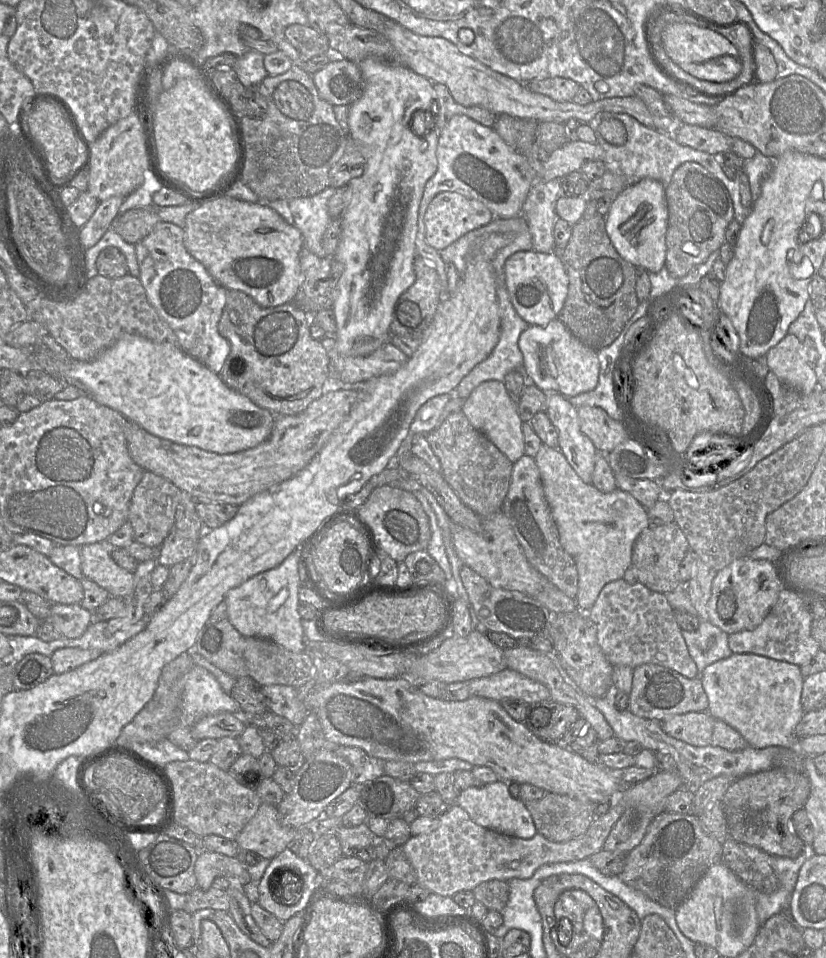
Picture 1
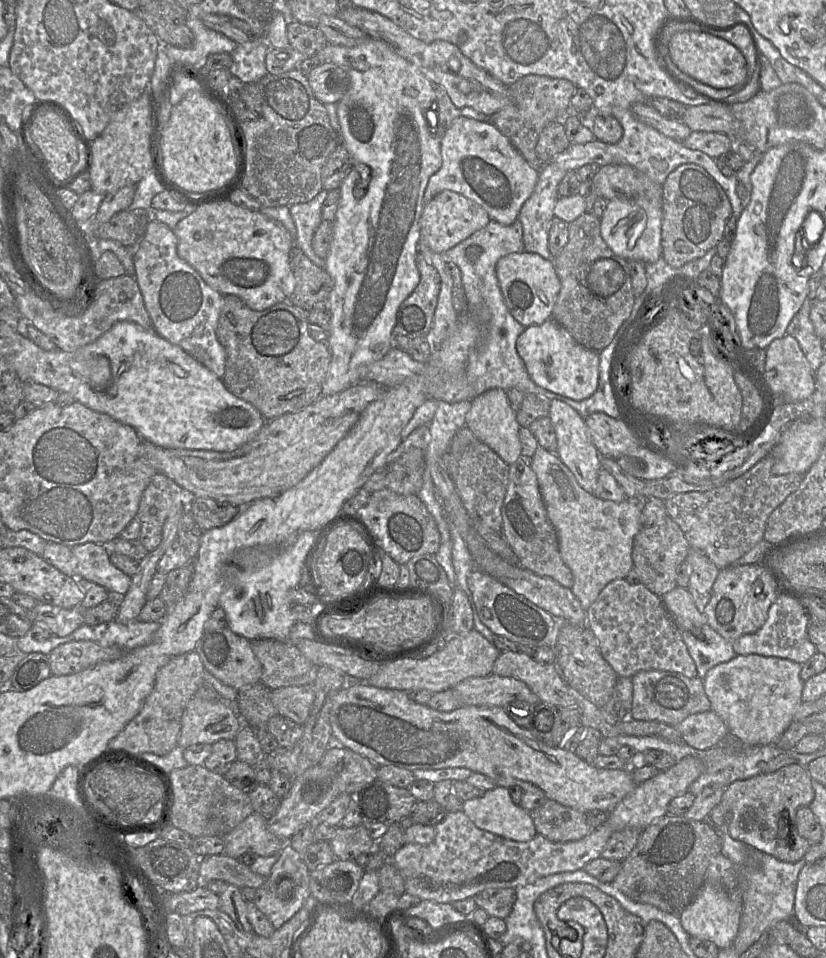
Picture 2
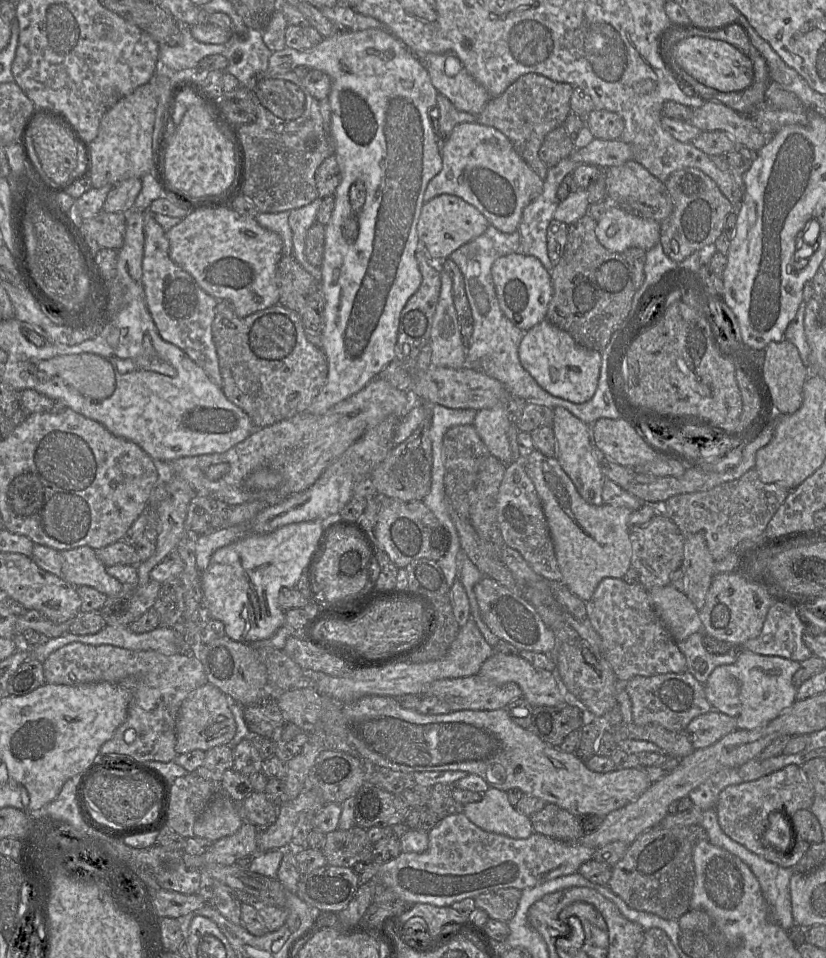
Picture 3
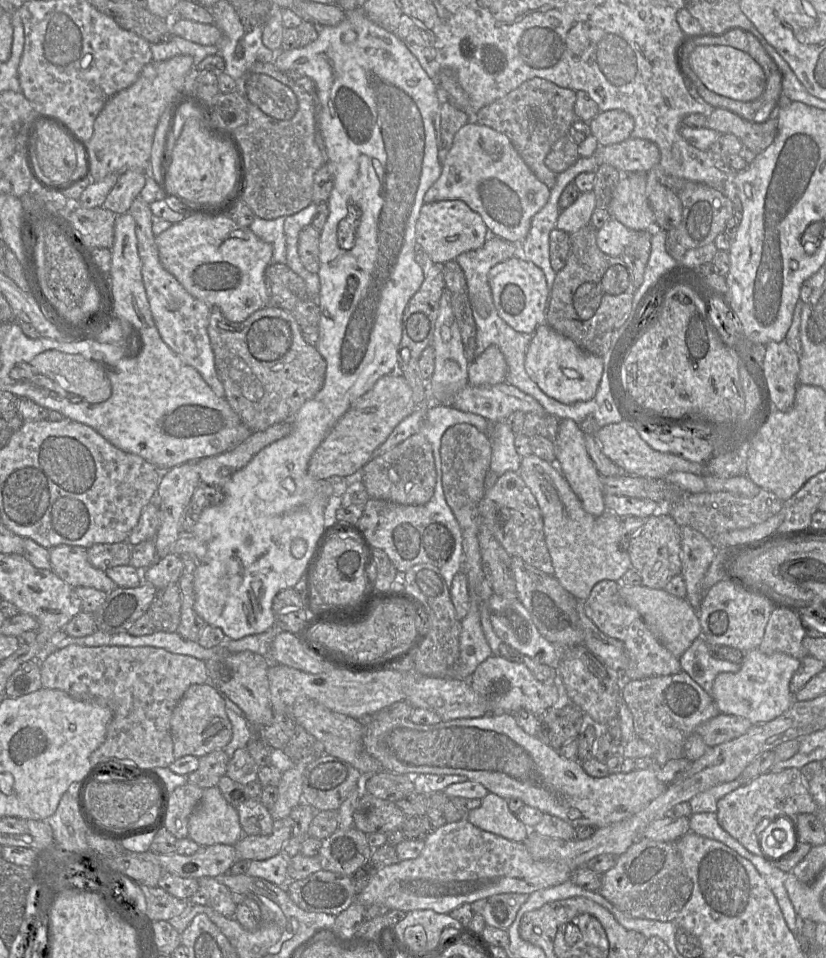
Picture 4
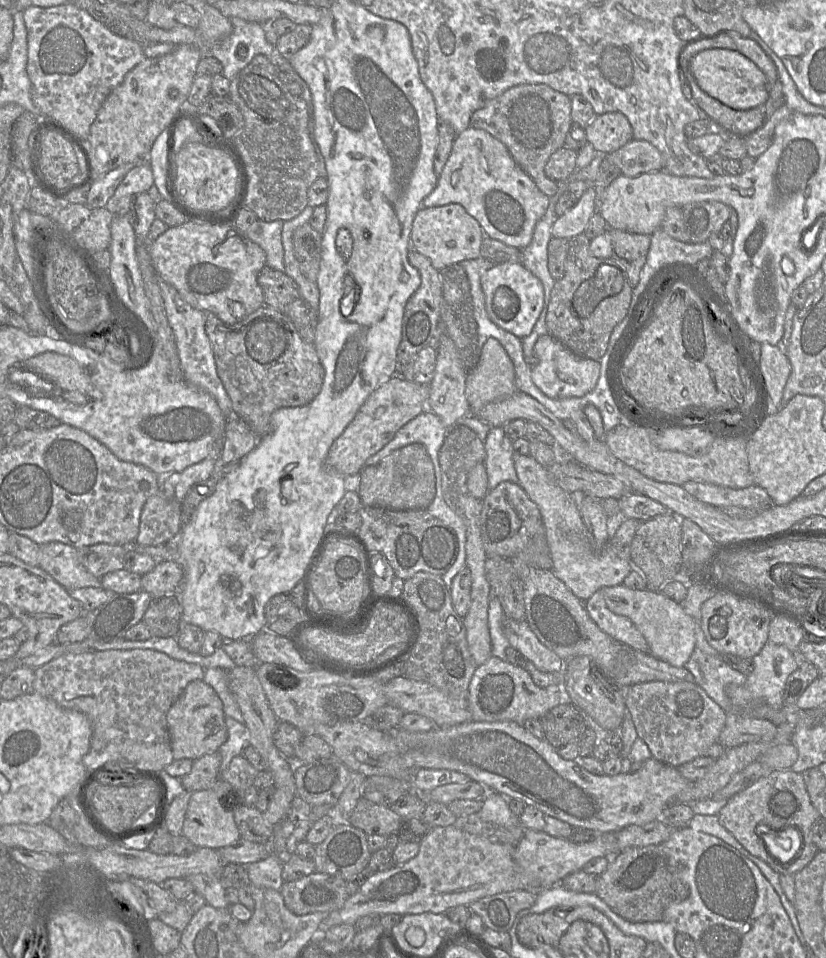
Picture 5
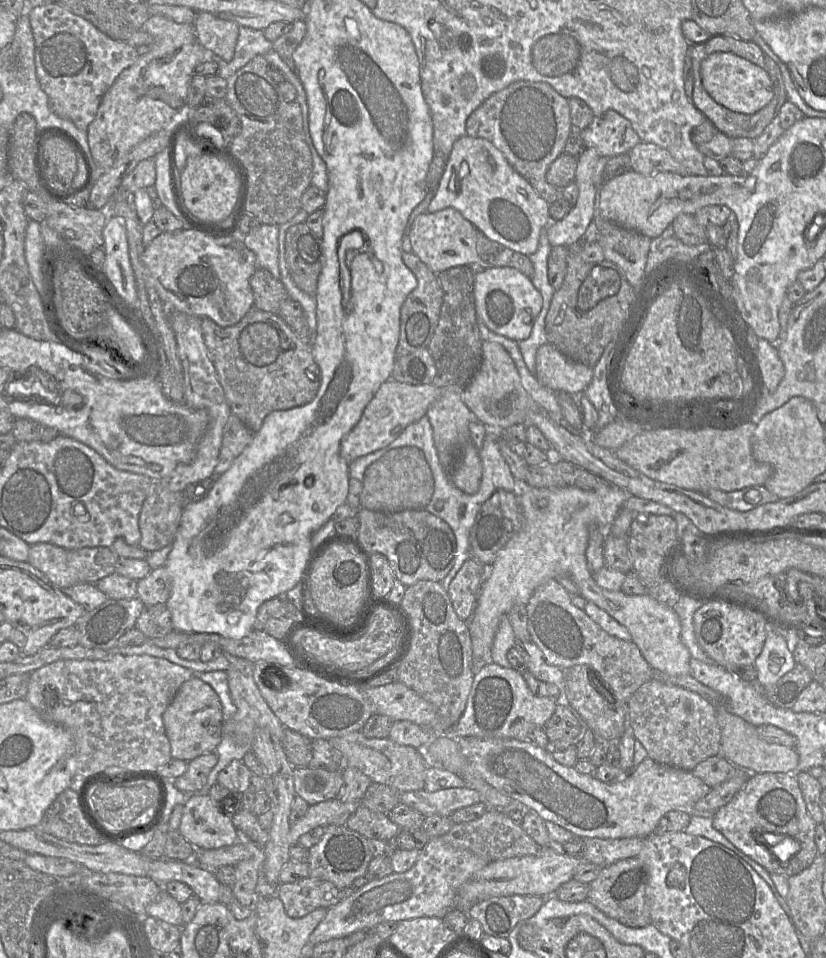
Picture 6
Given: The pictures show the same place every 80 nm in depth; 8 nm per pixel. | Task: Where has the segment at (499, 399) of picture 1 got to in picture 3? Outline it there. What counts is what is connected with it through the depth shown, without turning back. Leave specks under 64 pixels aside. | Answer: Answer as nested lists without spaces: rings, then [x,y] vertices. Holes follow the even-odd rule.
[[[506,402],[478,410],[472,425],[491,455],[506,464],[512,461],[508,432],[514,424],[509,417]]]

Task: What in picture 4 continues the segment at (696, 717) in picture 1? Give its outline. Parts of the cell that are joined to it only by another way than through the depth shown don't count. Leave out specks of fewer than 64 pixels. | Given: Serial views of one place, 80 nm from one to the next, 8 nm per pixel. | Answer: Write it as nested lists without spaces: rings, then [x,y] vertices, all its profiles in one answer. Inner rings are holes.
[[[719,713],[696,728],[708,747],[714,747],[745,734],[753,724],[746,718]]]

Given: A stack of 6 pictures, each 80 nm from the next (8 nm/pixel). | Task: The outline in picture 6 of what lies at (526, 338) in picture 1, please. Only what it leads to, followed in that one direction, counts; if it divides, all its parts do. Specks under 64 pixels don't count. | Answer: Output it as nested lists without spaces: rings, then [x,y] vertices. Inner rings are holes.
[[[549,342],[536,353],[535,376],[541,385],[555,392],[580,395],[592,380],[593,368],[570,359]]]

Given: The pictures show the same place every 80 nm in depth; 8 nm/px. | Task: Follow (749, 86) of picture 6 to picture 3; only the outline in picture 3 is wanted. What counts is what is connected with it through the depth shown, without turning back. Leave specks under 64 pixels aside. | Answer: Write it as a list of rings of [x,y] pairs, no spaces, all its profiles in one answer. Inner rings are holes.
[[[702,36],[685,37],[674,49],[676,64],[701,84],[719,92],[739,92],[753,83],[753,62],[733,45]]]

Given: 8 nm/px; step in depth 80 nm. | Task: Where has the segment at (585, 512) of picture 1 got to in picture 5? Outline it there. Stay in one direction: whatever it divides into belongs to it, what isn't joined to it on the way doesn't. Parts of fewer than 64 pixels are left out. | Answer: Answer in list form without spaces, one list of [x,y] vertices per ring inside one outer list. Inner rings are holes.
[[[514,451],[514,464],[519,484],[540,510],[552,559],[552,573],[583,602],[602,587],[622,584],[632,570],[630,561],[619,558],[608,544],[602,550],[592,548],[576,497],[562,489],[551,477],[547,467],[529,454],[520,455]]]

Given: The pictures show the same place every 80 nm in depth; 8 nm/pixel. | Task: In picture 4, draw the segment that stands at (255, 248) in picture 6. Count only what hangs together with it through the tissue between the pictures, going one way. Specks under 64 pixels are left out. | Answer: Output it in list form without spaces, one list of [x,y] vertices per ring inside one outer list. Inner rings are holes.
[[[256,216],[249,226],[258,238],[272,245],[272,263],[286,264],[285,218],[282,216],[272,220],[265,220]]]

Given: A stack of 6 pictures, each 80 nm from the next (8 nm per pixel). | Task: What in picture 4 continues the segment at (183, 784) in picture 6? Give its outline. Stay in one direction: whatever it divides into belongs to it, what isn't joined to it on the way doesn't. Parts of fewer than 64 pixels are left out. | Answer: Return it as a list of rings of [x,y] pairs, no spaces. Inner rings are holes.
[[[217,749],[199,757],[199,766],[187,775],[187,781],[202,789],[216,786],[219,779],[225,775],[229,761],[224,749]]]

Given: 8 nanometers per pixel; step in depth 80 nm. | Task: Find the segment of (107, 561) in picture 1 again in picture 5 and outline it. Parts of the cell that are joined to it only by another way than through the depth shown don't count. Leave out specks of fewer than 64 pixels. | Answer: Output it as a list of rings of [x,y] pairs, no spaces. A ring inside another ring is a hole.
[[[50,542],[40,545],[38,553],[39,567],[52,576],[67,590],[86,587],[101,588],[101,578],[92,575],[82,565],[79,559],[78,549],[61,542]]]

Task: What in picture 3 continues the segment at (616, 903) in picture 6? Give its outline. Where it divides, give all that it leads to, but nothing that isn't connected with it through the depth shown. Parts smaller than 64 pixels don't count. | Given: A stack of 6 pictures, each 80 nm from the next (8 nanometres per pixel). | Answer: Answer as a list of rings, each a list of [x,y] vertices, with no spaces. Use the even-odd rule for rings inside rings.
[[[699,824],[671,829],[655,826],[642,833],[629,845],[622,859],[612,867],[612,875],[607,886],[634,910],[678,921],[683,914],[690,910],[695,886],[693,850],[702,840],[708,840],[707,833]]]

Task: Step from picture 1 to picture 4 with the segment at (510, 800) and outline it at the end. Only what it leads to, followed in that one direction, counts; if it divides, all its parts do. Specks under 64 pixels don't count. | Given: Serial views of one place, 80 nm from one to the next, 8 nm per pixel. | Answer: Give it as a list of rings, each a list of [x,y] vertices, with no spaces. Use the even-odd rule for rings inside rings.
[[[488,792],[479,807],[467,813],[467,819],[474,826],[514,842],[523,842],[530,829],[510,811],[508,801]]]

